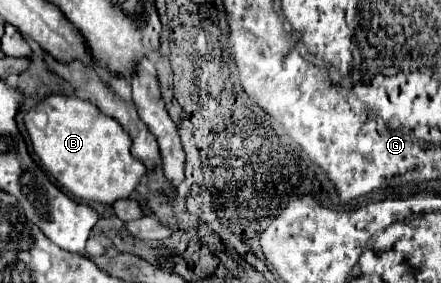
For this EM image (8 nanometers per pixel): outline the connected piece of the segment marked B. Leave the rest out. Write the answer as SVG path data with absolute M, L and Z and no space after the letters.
M47 95L23 117L23 123L41 167L75 199L111 205L115 199L129 197L147 173L145 165L131 155L131 139L123 127L87 99Z

